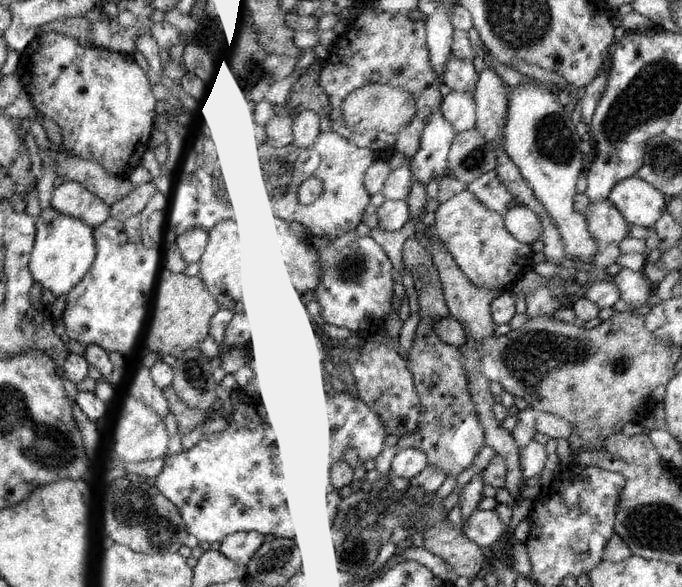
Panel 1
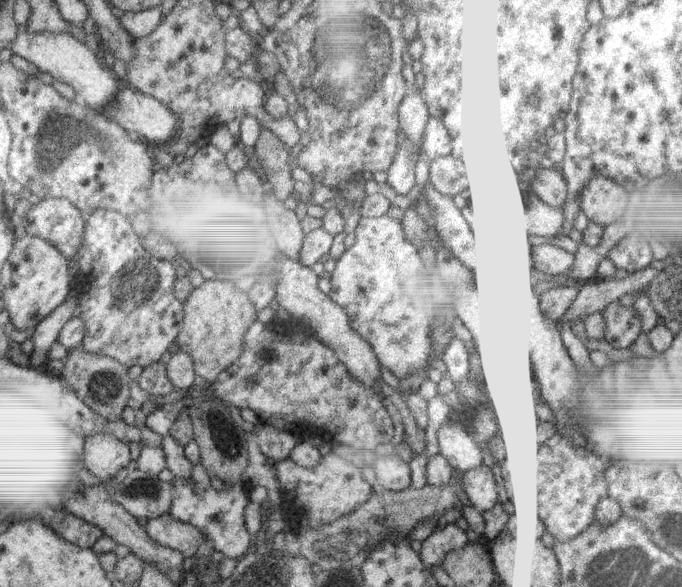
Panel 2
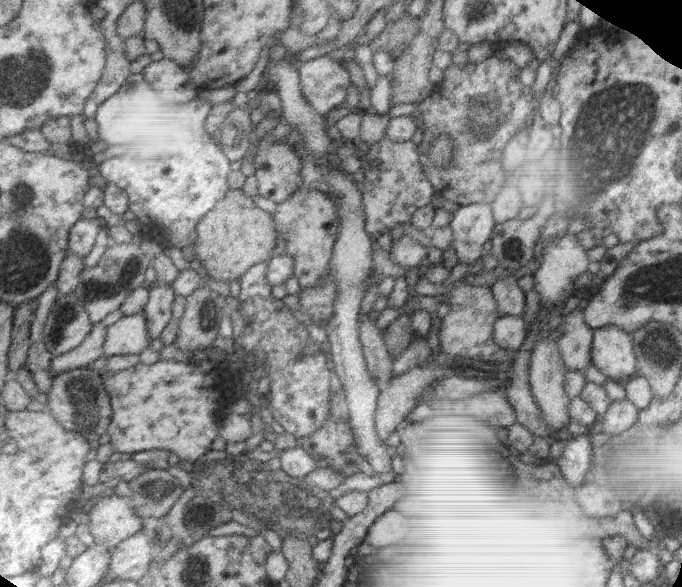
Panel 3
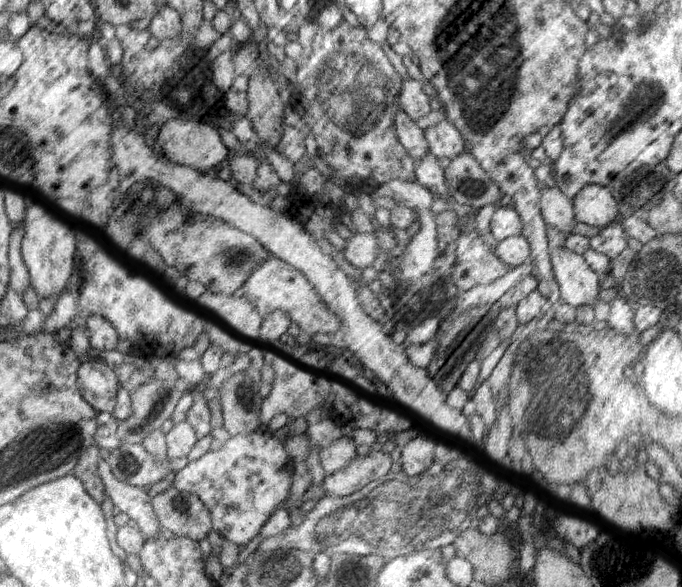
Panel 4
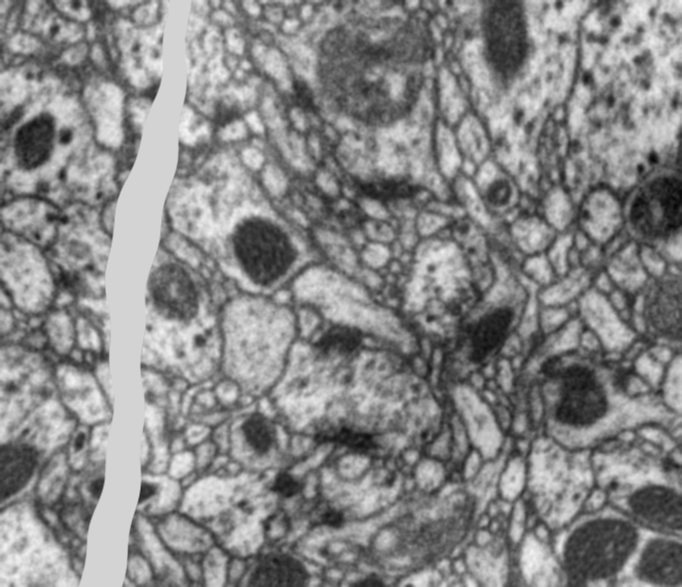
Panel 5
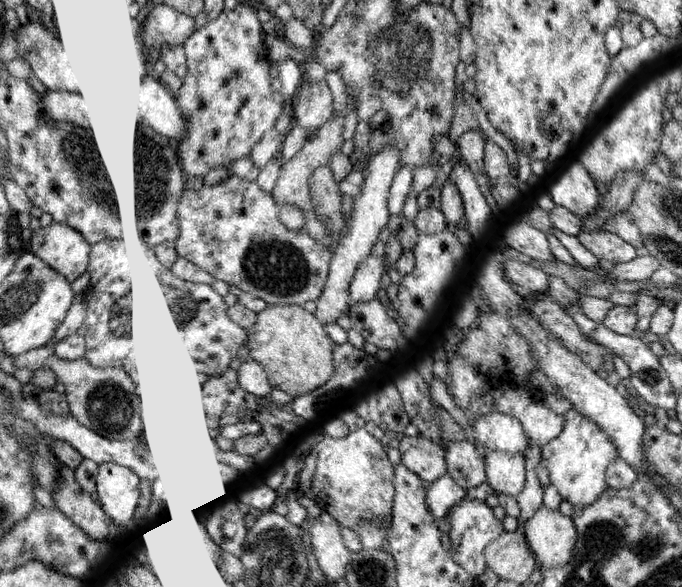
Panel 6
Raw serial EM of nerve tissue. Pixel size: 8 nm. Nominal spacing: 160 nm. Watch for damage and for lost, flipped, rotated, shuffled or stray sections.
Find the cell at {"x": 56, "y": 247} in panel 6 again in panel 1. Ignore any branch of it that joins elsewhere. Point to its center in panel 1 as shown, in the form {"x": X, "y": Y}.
{"x": 69, "y": 197}

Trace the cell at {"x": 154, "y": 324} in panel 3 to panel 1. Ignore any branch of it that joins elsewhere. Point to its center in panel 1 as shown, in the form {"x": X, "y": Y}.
{"x": 143, "y": 388}

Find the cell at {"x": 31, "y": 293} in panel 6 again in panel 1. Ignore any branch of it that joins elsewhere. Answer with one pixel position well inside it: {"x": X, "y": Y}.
{"x": 65, "y": 252}

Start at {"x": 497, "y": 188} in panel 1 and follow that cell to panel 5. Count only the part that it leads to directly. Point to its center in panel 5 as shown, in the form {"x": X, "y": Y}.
{"x": 532, "y": 236}

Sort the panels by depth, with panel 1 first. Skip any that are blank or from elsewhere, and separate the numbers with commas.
1, 3, 4, 5, 2, 6

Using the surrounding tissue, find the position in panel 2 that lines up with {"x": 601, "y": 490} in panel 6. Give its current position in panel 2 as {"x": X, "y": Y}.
{"x": 580, "y": 517}

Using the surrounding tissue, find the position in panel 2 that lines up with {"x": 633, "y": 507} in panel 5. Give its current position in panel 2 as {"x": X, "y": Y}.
{"x": 650, "y": 532}

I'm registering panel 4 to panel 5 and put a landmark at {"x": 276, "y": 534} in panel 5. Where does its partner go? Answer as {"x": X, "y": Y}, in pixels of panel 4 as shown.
{"x": 270, "y": 525}

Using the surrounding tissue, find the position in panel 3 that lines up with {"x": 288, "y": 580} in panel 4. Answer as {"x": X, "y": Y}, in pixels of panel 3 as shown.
{"x": 143, "y": 500}

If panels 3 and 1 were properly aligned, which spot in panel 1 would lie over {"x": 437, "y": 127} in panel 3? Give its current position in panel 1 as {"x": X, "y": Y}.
{"x": 340, "y": 98}

